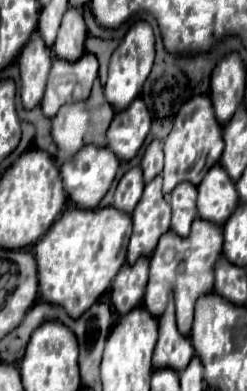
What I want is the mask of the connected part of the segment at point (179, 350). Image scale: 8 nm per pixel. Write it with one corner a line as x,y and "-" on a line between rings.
169,304
159,318
159,340
153,352
153,368
171,368
181,372
193,358
191,340
181,336
175,324
175,306

